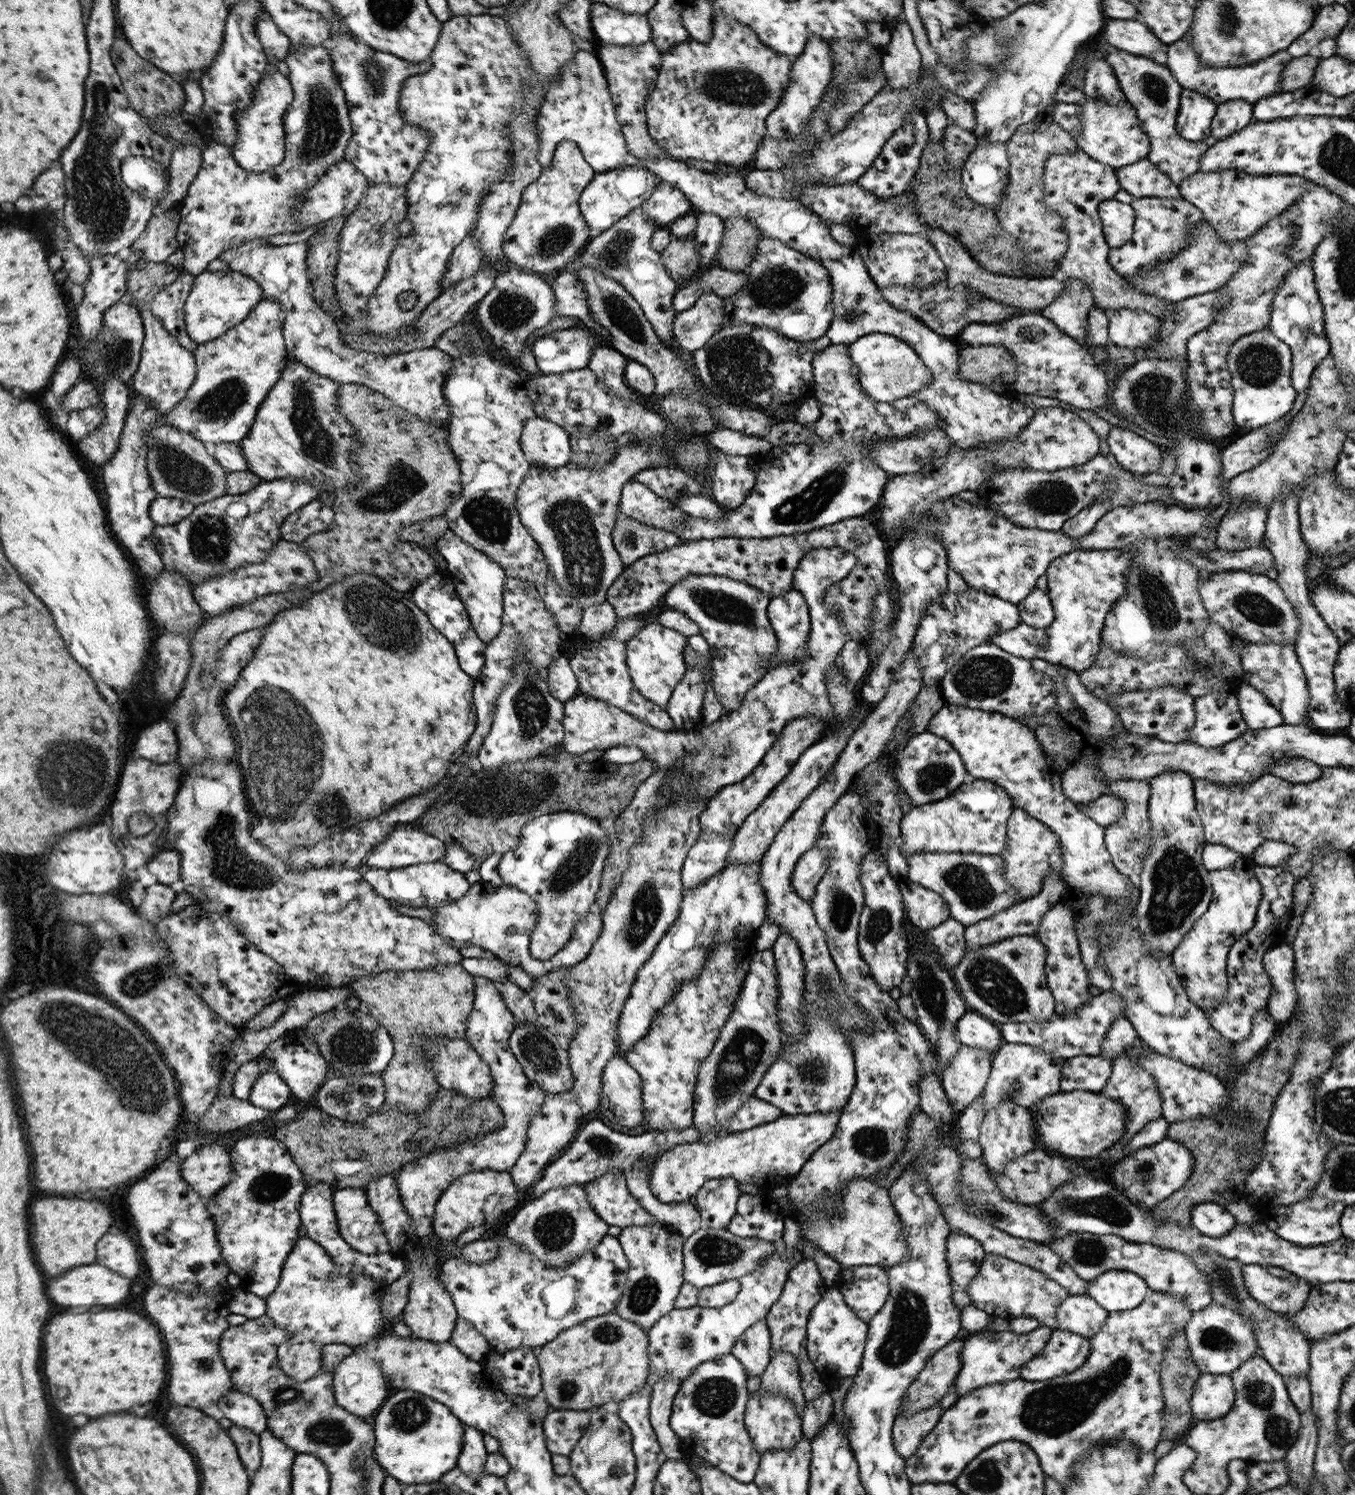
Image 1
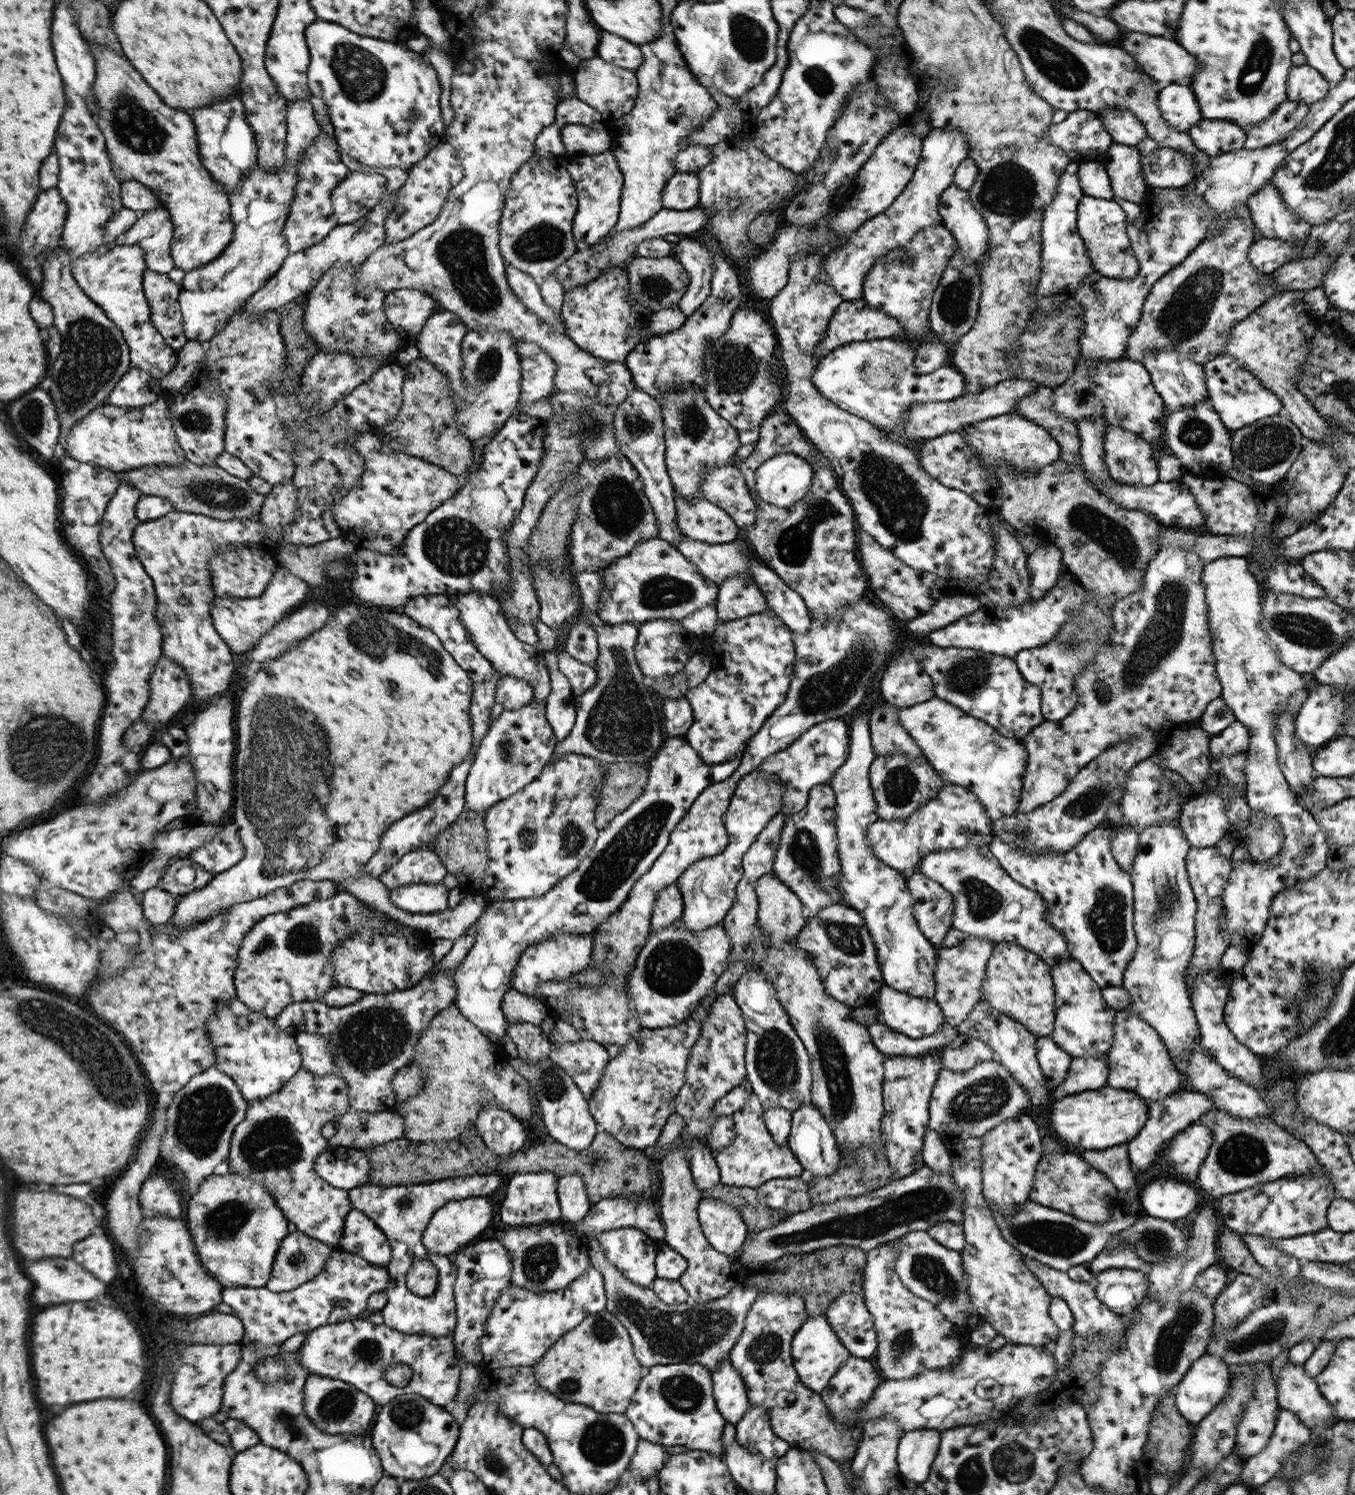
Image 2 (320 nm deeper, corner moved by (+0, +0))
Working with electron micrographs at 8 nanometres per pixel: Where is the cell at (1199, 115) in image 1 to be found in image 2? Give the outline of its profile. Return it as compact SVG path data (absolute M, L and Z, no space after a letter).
M1171 83L1157 94L1162 119L1178 132L1187 132L1199 124L1202 114L1196 95L1188 83Z

